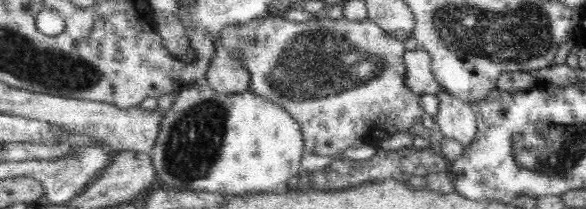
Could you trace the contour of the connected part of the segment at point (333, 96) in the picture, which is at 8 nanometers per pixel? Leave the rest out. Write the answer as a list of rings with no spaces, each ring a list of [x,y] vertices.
[[[262,16],[253,19],[247,26],[234,25],[221,30],[217,44],[224,46],[231,55],[241,53],[241,61],[251,74],[248,92],[276,102],[300,124],[304,149],[308,153],[336,157],[350,147],[361,149],[362,145],[372,145],[377,149],[384,139],[410,132],[424,117],[420,94],[408,90],[407,84],[404,84],[404,75],[407,73],[403,59],[404,42],[395,39],[369,18],[358,22],[345,18],[314,17],[296,22]]]

